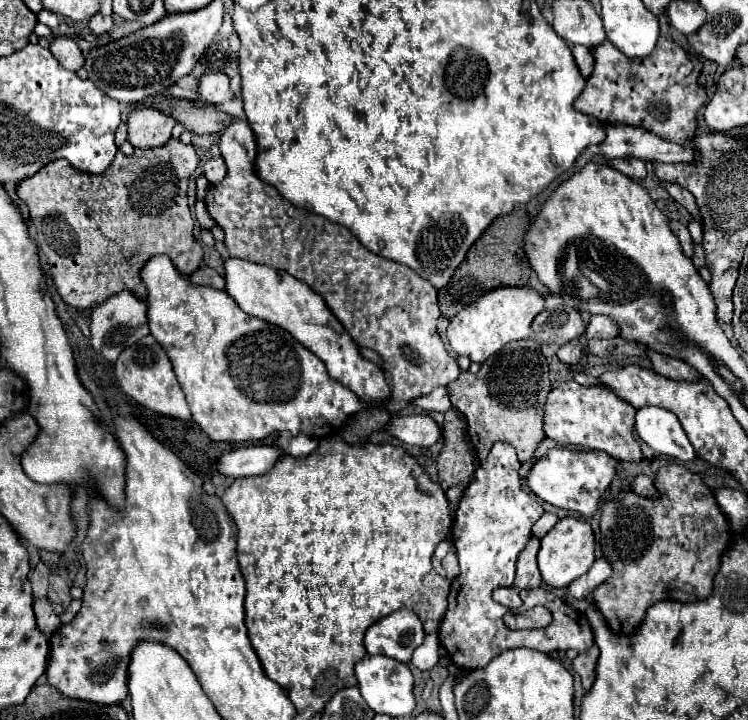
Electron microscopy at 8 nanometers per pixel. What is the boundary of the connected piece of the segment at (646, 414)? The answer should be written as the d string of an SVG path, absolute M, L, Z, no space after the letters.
M659 406L639 408L635 414L635 430L641 440L649 444L657 454L665 454L679 460L693 460L695 450L687 440L677 416Z

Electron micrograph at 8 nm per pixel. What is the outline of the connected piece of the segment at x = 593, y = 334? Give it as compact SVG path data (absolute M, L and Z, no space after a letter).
M591 316L587 330L585 330L585 340L609 340L617 336L617 326L611 322L607 316Z

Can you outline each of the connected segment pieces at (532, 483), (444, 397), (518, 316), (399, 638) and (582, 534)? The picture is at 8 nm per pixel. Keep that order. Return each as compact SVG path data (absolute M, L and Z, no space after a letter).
M553 448L533 464L527 482L531 492L535 492L541 500L563 510L573 510L583 516L593 516L599 510L601 496L609 490L615 474L619 474L617 466L619 462L607 456L605 452Z
M435 388L431 394L413 400L411 406L429 410L429 412L449 412L453 408L451 400L449 400L449 392L445 388Z
M495 288L481 298L477 298L473 304L463 308L447 328L447 340L455 354L465 354L471 358L471 362L483 364L489 356L493 356L499 348L503 348L507 342L513 340L525 340L531 338L531 322L533 318L543 310L545 300L541 294L537 294L533 288Z
M397 610L365 632L365 648L369 654L383 654L407 664L417 646L423 644L425 630L411 610Z
M563 518L559 520L543 538L539 548L539 570L541 578L551 588L567 588L573 580L583 576L591 564L595 562L595 534L593 528L587 522L575 520L575 518Z

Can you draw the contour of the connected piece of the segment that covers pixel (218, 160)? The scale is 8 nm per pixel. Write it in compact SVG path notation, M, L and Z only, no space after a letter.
M215 156L215 158L211 158L211 160L207 160L207 162L203 164L203 176L205 176L211 184L221 182L221 180L225 178L225 172L227 172L227 168L225 168L225 162L223 162L221 156Z

